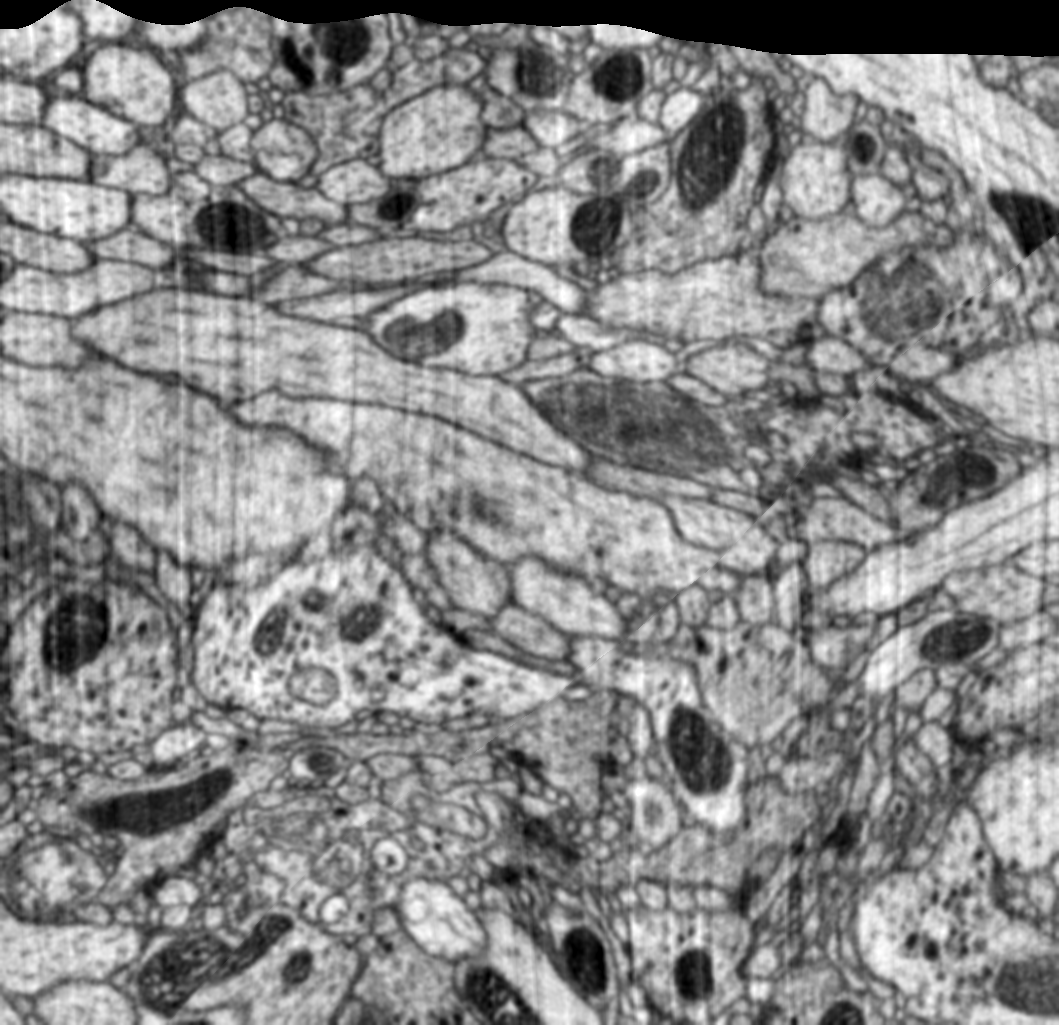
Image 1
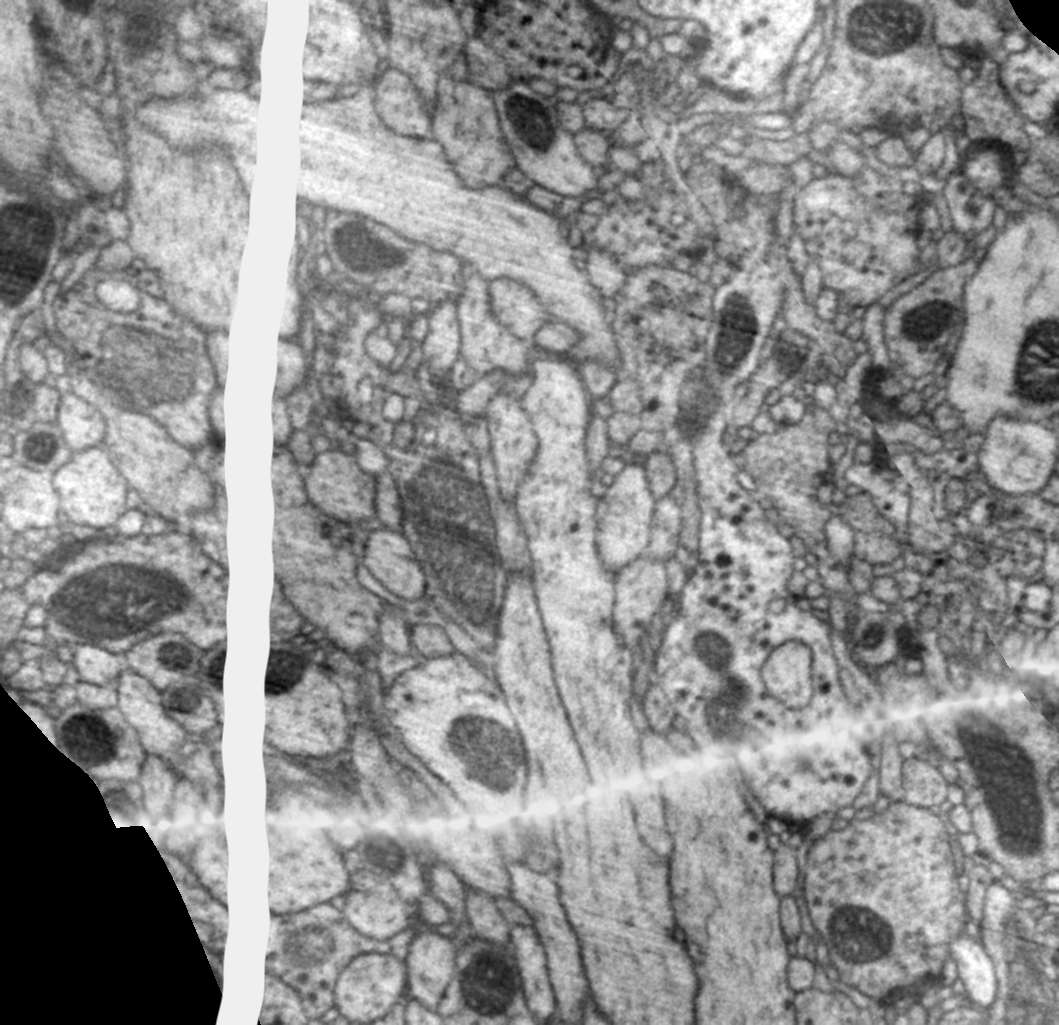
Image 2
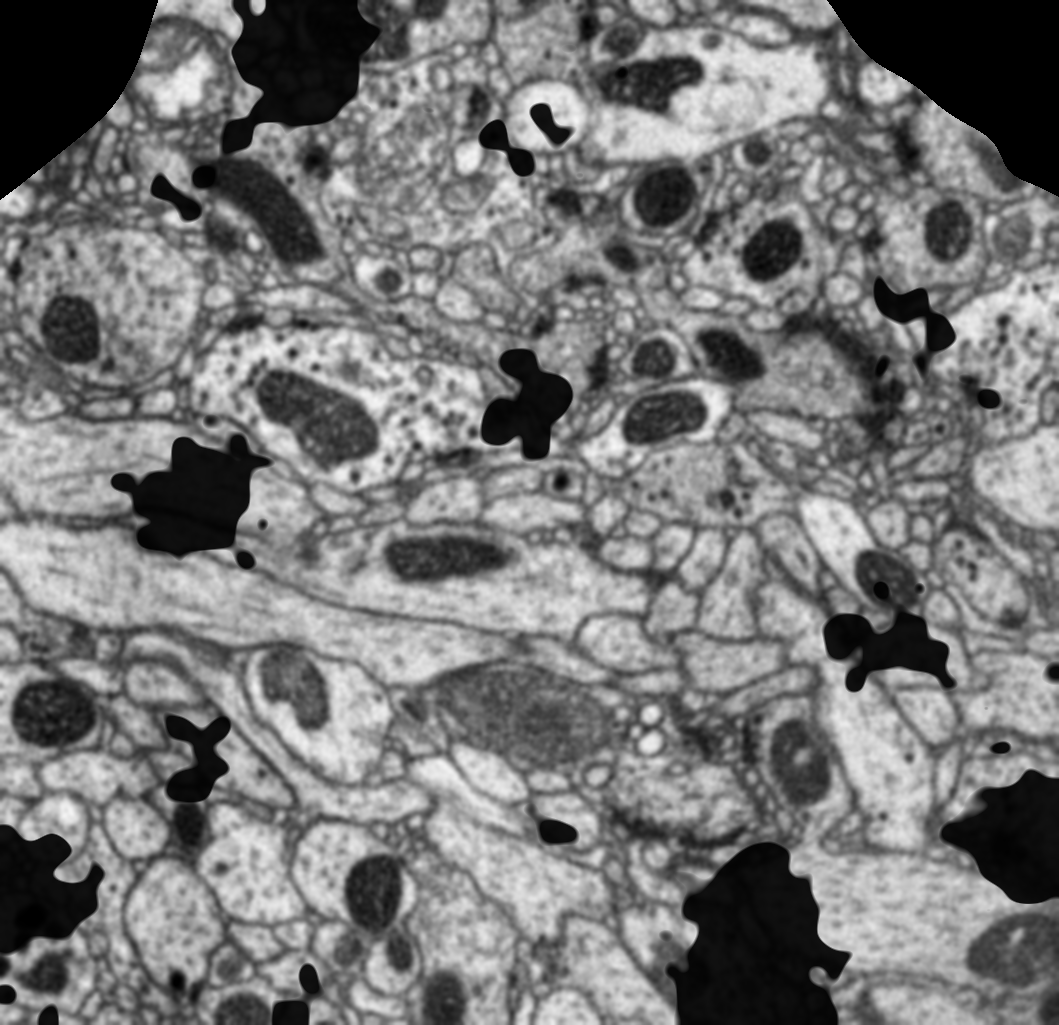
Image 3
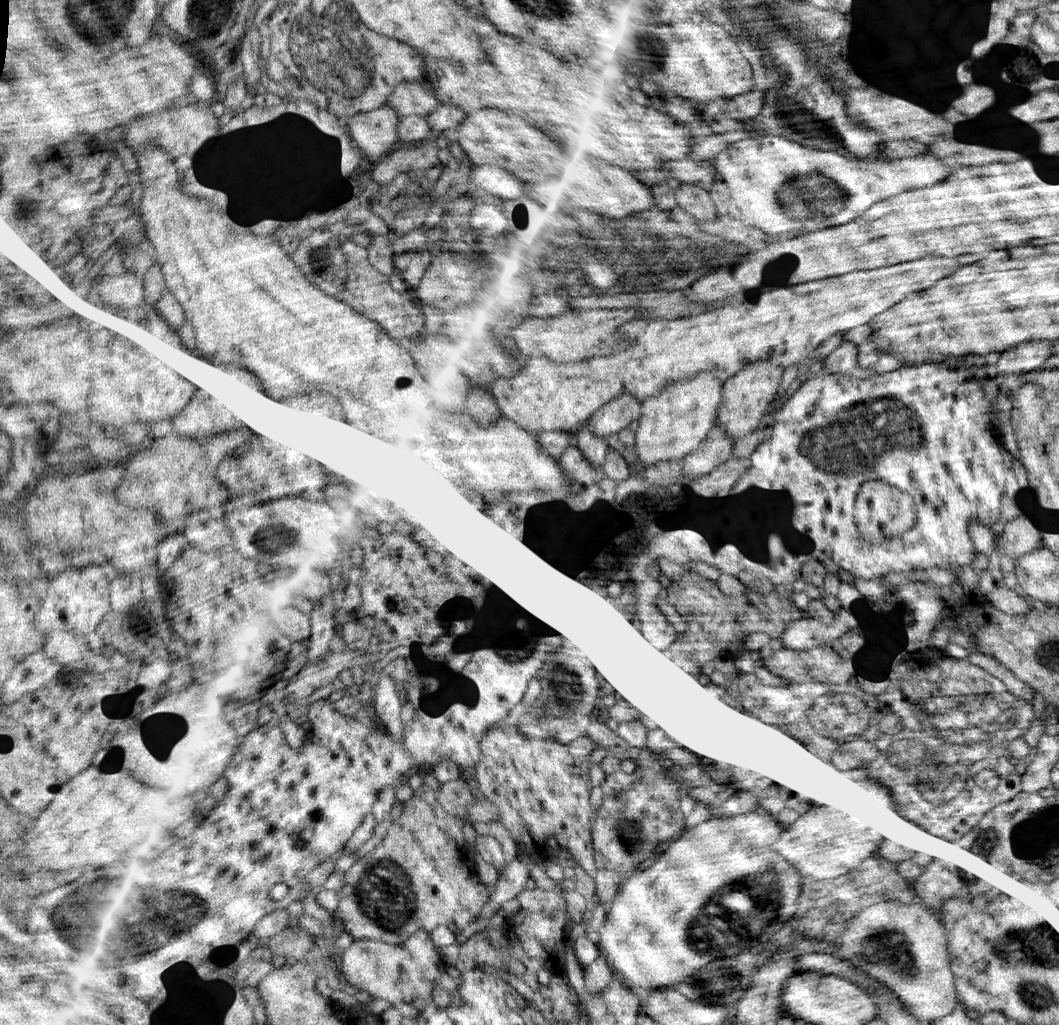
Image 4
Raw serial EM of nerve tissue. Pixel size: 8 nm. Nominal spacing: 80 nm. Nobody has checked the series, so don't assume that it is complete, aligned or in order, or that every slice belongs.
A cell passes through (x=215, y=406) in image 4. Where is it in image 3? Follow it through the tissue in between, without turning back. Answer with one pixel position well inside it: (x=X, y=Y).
(x=931, y=711)

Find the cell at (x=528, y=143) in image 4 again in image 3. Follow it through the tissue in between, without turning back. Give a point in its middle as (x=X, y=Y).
(x=568, y=817)

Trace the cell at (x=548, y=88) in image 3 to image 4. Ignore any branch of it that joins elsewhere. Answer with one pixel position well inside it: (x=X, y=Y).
(x=833, y=837)

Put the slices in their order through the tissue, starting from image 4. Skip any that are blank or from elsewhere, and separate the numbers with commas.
4, 2, 1, 3

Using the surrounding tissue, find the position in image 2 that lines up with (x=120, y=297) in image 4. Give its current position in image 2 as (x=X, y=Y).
(x=215, y=47)

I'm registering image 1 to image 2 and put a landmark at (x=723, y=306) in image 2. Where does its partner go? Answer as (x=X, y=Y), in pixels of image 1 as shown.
(x=733, y=763)

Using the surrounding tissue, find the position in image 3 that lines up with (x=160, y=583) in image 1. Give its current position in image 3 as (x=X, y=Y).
(x=138, y=398)

